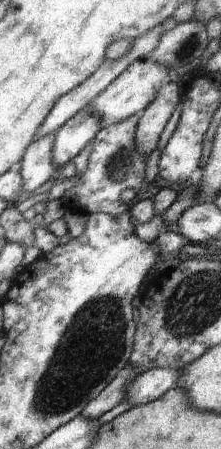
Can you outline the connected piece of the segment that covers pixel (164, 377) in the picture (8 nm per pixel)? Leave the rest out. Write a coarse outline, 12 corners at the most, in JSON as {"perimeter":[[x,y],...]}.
{"perimeter":[[154,368],[127,385],[125,401],[135,408],[178,387],[182,372]]}

